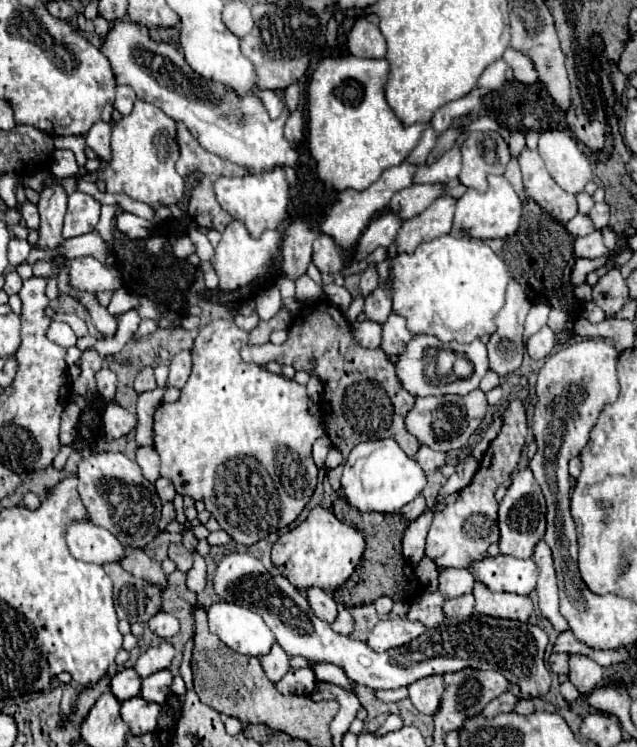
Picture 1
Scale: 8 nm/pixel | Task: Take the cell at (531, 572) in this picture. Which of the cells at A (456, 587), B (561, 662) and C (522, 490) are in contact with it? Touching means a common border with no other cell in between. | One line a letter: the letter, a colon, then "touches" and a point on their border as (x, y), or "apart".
A: touches (473, 574)
B: apart
C: touches (515, 556)

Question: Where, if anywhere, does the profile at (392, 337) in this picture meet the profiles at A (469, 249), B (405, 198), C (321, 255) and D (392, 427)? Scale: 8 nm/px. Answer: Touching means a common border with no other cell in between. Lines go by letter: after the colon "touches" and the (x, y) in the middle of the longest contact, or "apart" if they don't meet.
A: touches (405, 320)
B: apart
C: apart
D: touches (386, 355)

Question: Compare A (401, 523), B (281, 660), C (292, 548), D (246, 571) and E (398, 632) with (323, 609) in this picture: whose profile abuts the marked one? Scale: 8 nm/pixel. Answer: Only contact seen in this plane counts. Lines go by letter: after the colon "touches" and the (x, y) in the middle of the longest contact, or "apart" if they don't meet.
A: touches (334, 598)
B: apart
C: touches (320, 587)
D: touches (313, 610)
E: apart

